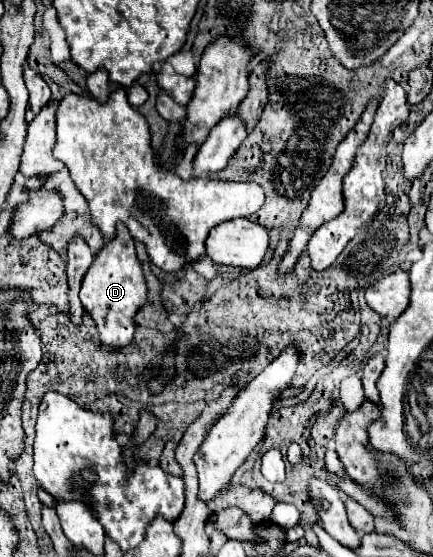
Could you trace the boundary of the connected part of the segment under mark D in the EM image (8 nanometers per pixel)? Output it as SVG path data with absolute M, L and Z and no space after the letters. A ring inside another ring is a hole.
M117 222L117 232L111 240L105 240L103 248L95 254L89 270L83 276L81 292L79 292L83 308L93 316L97 322L101 344L107 348L121 348L127 346L135 332L133 316L147 300L147 288L141 264L135 256L133 238L123 222Z

